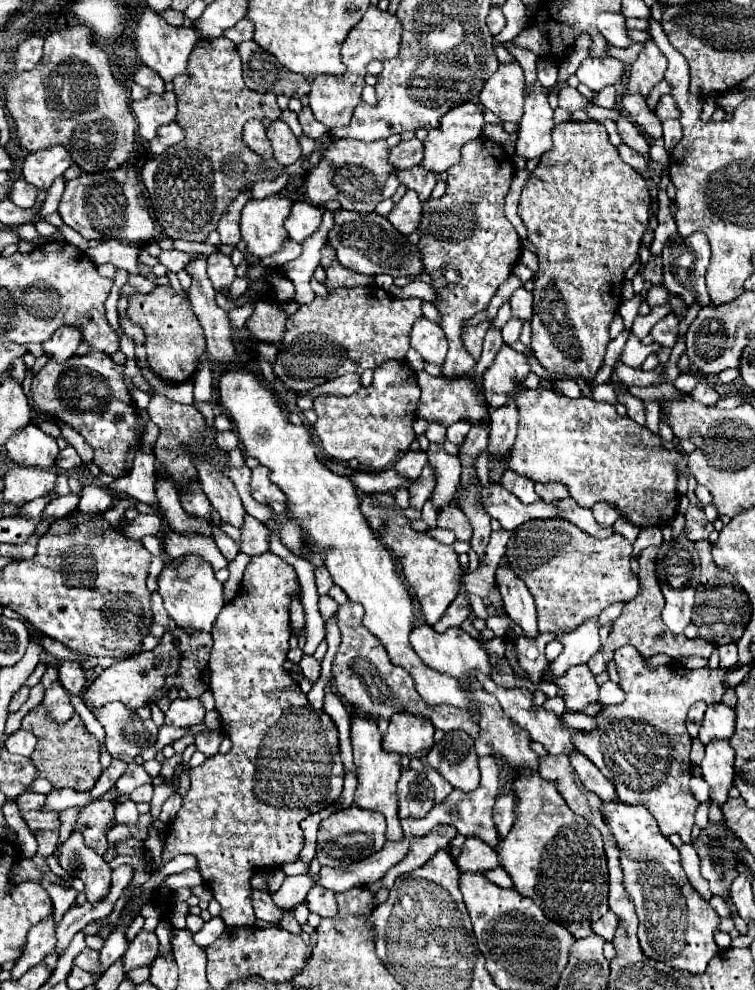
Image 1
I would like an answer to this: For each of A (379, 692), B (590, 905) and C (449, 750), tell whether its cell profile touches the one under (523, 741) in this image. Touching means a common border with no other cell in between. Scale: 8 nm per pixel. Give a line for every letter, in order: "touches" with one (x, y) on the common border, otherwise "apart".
A: touches (479, 731)
B: touches (526, 767)
C: touches (475, 749)

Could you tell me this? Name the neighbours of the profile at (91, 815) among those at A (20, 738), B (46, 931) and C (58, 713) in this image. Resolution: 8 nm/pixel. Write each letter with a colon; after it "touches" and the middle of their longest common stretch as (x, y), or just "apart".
A: apart
B: apart
C: apart

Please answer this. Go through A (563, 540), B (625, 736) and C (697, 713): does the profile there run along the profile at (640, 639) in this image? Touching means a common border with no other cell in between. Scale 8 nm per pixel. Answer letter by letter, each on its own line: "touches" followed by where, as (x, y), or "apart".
A: touches (637, 591)
B: touches (630, 645)
C: apart

